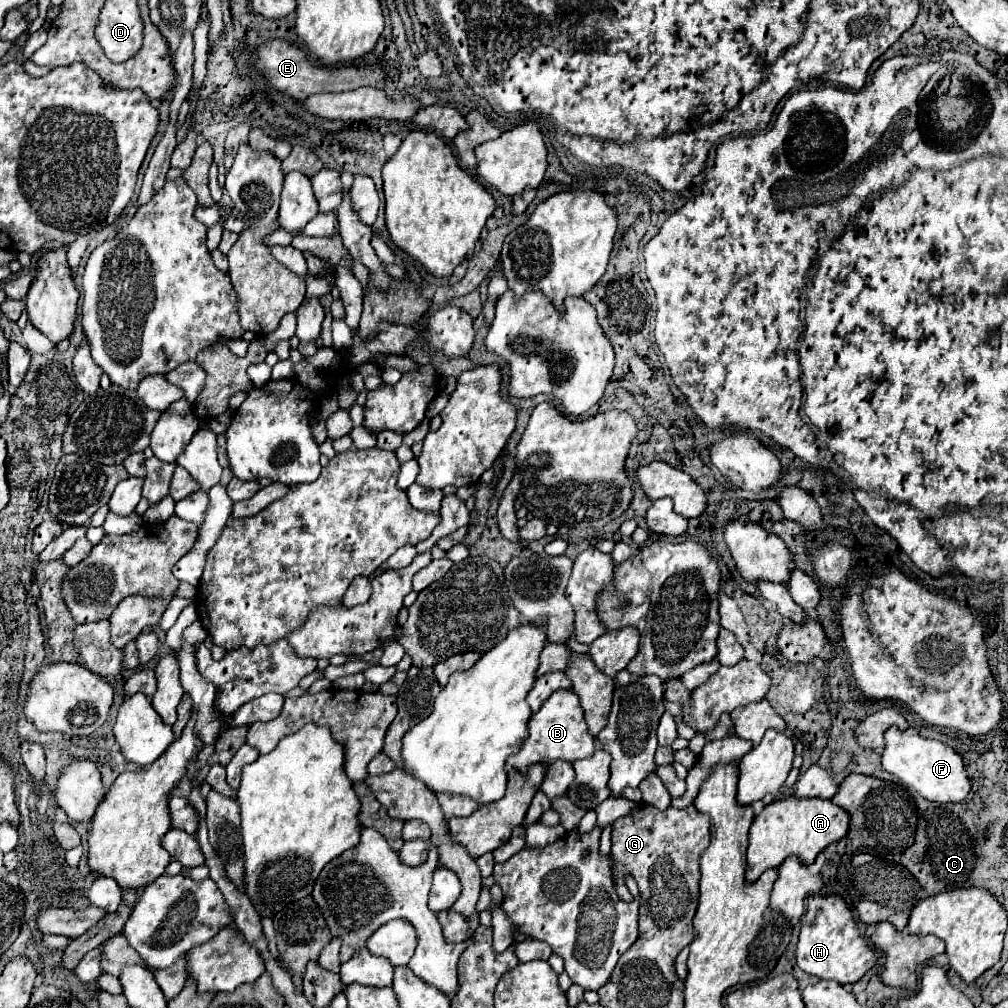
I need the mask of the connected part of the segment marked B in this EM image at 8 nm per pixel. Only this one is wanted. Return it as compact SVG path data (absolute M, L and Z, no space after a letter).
M557 690L551 694L547 702L543 702L541 710L531 716L529 720L529 736L521 744L519 754L511 756L507 760L507 766L521 770L521 774L527 772L531 764L537 762L553 762L553 760L567 760L575 762L579 758L587 758L595 752L595 740L591 738L585 718L583 718L583 708L579 704L579 698L573 690Z

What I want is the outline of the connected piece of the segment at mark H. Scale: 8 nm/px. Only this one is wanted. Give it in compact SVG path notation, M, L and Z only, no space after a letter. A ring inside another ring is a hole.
M813 894L807 898L807 912L803 916L803 926L797 942L797 966L801 970L821 980L853 984L861 980L875 966L875 962L877 958L873 948L859 934L853 912L841 896Z

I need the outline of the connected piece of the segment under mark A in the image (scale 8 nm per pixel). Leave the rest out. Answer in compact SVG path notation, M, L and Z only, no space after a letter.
M787 796L773 800L755 816L749 828L749 848L747 848L747 882L755 882L765 870L779 868L787 856L799 856L803 864L813 864L817 854L829 844L841 840L849 830L849 814L841 806L827 798L797 798Z

